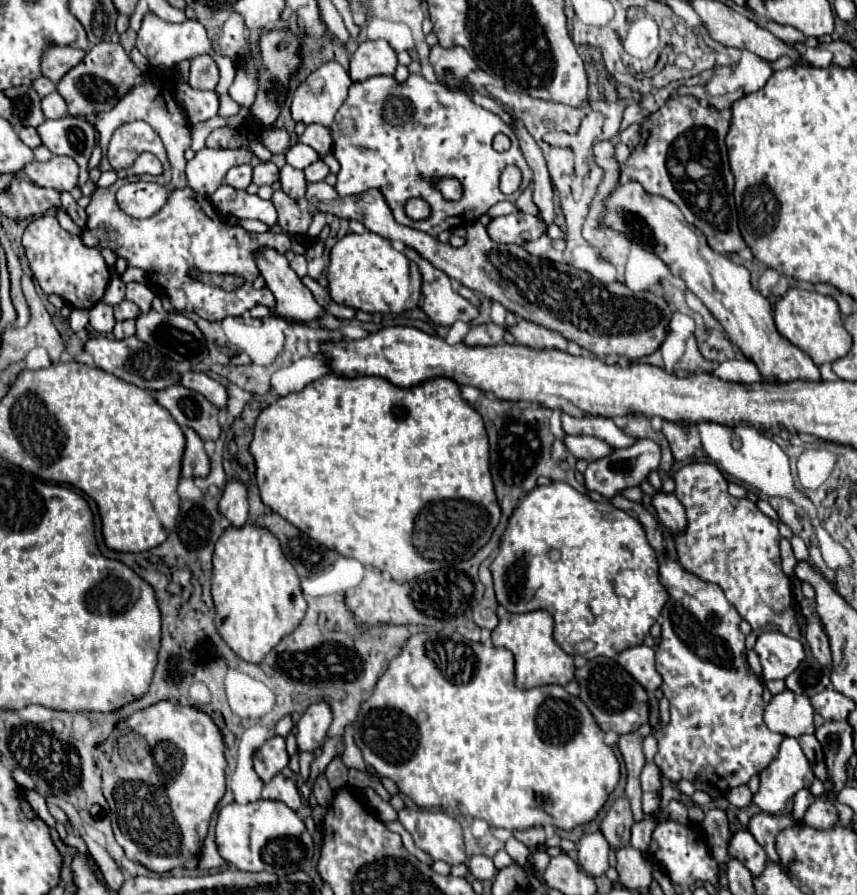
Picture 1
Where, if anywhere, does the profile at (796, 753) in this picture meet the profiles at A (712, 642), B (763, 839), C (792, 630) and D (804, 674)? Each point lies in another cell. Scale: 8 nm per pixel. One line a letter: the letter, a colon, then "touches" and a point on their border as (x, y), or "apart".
A: touches (774, 757)
B: touches (773, 813)
C: apart
D: apart

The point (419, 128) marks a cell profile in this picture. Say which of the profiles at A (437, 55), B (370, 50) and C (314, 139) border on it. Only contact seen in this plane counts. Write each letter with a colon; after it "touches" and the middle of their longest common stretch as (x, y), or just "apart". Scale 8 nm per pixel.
A: touches (449, 88)
B: touches (373, 76)
C: touches (332, 139)

